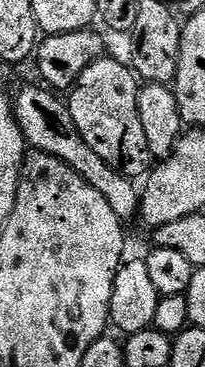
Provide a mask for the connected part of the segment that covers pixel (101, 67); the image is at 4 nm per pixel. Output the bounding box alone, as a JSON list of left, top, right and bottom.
[67,56,150,180]

